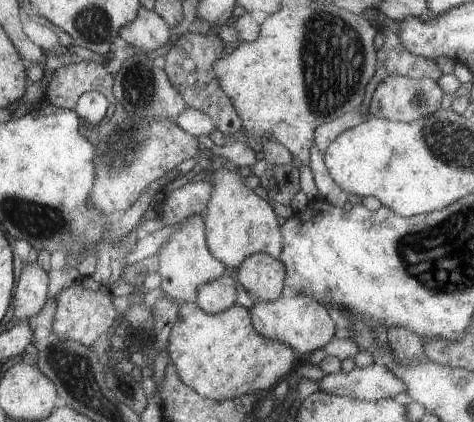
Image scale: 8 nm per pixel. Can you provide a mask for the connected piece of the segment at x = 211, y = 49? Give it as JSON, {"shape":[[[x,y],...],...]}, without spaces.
{"shape":[[[191,29],[183,34],[164,56],[164,71],[186,106],[209,116],[216,130],[231,139],[233,133],[242,128],[242,124],[232,100],[220,88],[213,68],[217,59],[229,54],[229,48],[219,37],[200,35]]]}

